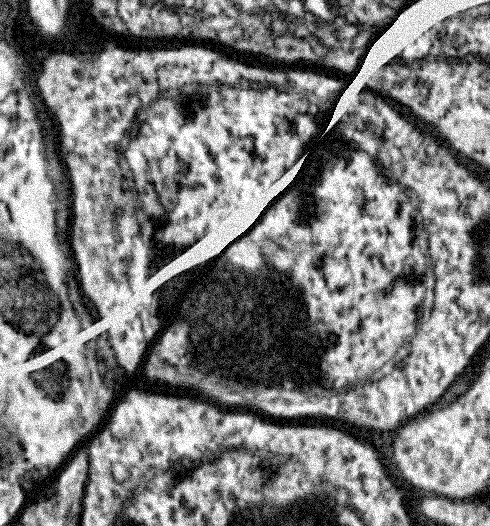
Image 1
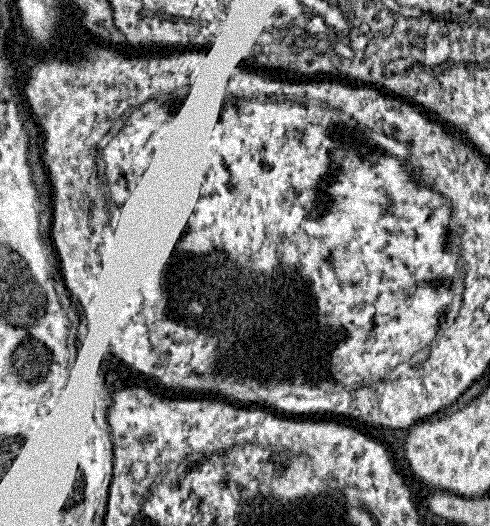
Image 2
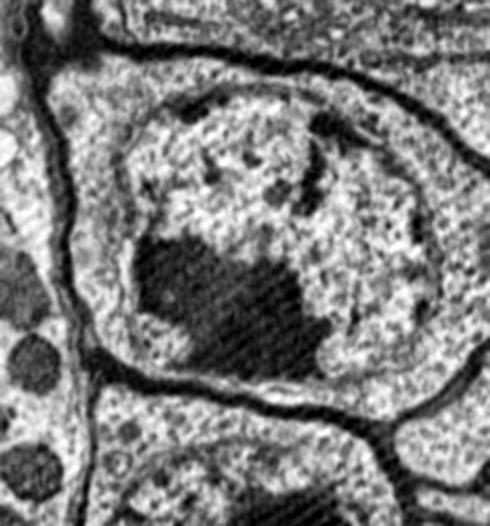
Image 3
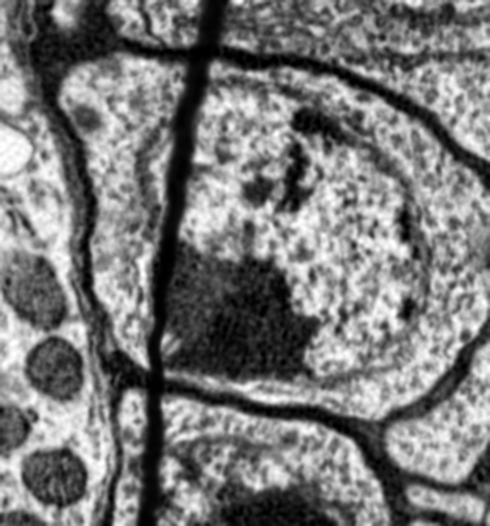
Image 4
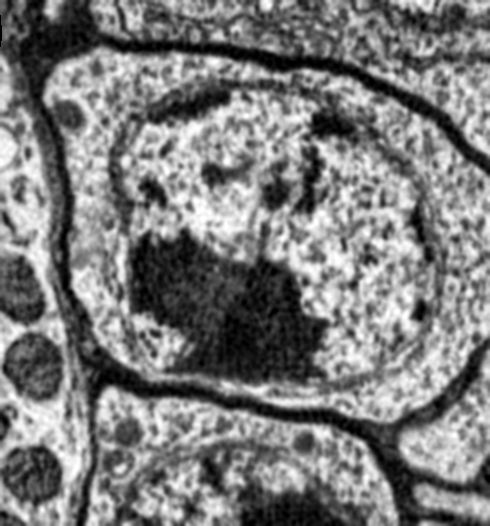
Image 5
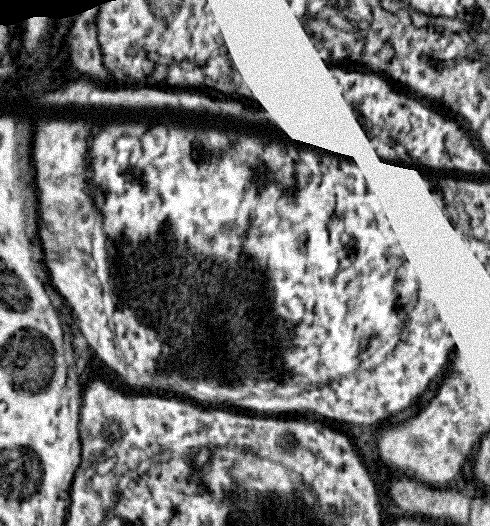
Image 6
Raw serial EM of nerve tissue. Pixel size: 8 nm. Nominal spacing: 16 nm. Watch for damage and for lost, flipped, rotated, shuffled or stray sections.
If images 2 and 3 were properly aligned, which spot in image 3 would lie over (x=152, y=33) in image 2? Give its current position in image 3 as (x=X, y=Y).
(x=159, y=36)

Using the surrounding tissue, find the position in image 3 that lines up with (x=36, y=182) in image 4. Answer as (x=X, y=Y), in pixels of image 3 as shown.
(x=19, y=179)

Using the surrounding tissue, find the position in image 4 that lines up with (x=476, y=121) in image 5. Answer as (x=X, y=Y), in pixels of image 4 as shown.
(x=466, y=119)

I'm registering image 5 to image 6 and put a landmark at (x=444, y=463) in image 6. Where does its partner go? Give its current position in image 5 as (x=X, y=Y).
(x=466, y=463)

